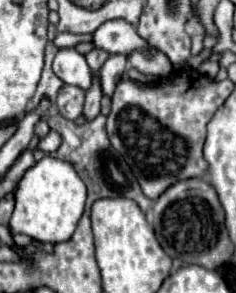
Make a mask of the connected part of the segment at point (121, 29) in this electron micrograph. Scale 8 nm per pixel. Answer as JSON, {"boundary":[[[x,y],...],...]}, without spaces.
{"boundary":[[[110,20],[106,24],[102,24],[92,38],[96,48],[104,48],[110,54],[122,54],[128,56],[136,50],[140,50],[142,54],[146,54],[148,58],[154,56],[156,48],[150,46],[136,30],[134,24],[126,22],[126,20]]]}

